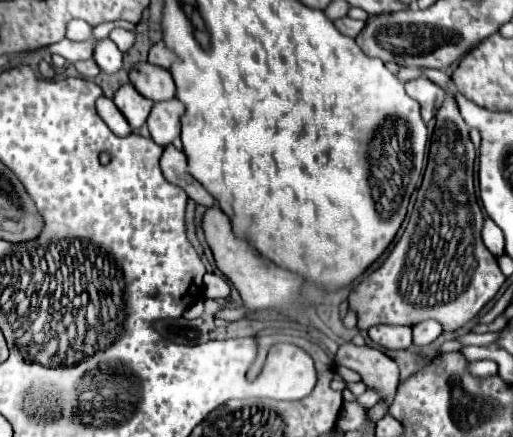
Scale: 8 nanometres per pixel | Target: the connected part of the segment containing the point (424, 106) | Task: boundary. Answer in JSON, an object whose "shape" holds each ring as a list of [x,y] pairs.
{"shape":[[[417,77],[413,81],[407,81],[405,91],[407,91],[409,97],[413,97],[421,105],[421,117],[423,117],[425,123],[435,117],[437,109],[443,103],[441,87],[431,83],[427,77]]]}

